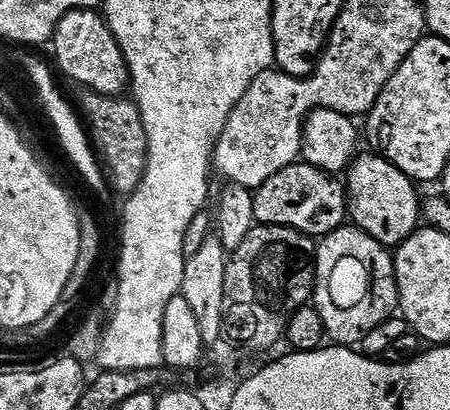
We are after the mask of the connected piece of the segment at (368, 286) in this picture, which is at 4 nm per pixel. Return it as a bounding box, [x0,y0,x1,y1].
[313,224,398,347]

